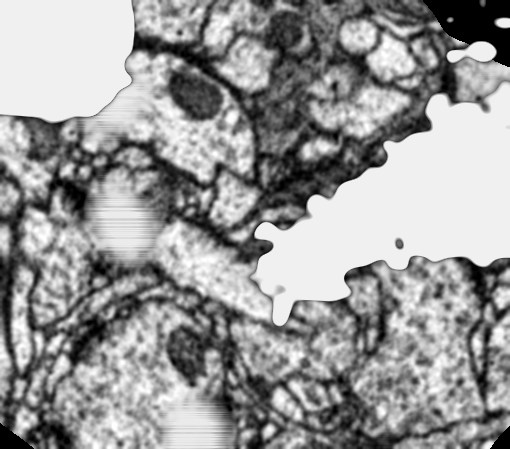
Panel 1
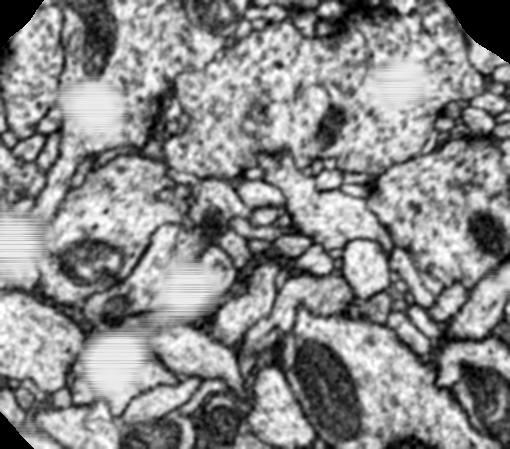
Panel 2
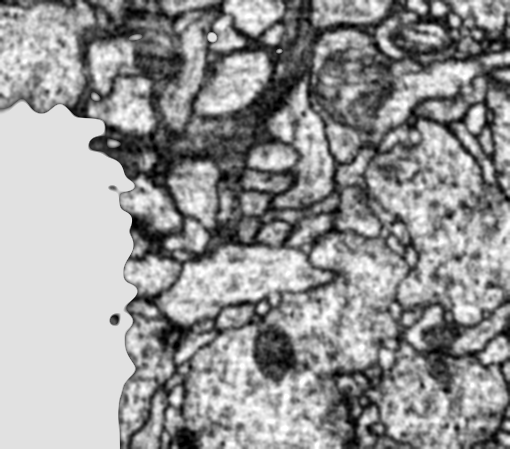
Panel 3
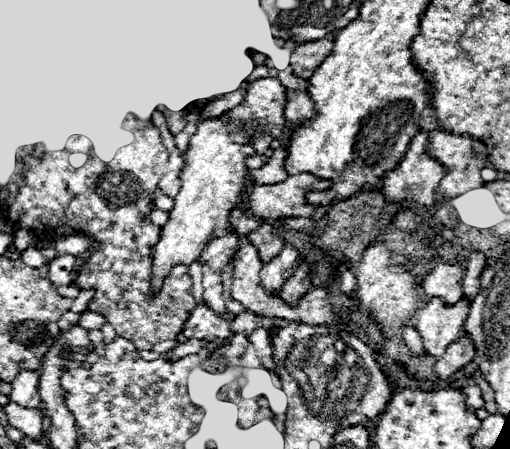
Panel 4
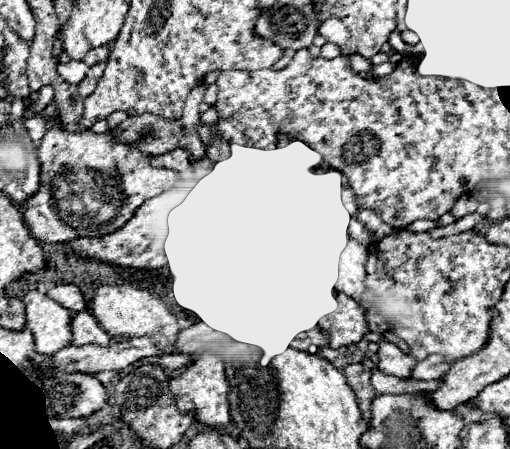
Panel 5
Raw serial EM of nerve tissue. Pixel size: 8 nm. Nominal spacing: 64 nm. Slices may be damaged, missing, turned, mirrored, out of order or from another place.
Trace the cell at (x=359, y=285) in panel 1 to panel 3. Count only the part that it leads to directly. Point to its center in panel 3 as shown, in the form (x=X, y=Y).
(x=352, y=216)

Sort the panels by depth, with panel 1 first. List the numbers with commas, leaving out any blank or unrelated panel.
1, 4, 3, 5, 2

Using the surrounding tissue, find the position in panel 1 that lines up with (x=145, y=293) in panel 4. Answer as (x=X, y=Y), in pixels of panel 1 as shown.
(x=297, y=337)

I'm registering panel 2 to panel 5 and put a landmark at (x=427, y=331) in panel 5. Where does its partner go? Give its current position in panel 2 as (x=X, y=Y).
(x=446, y=253)

